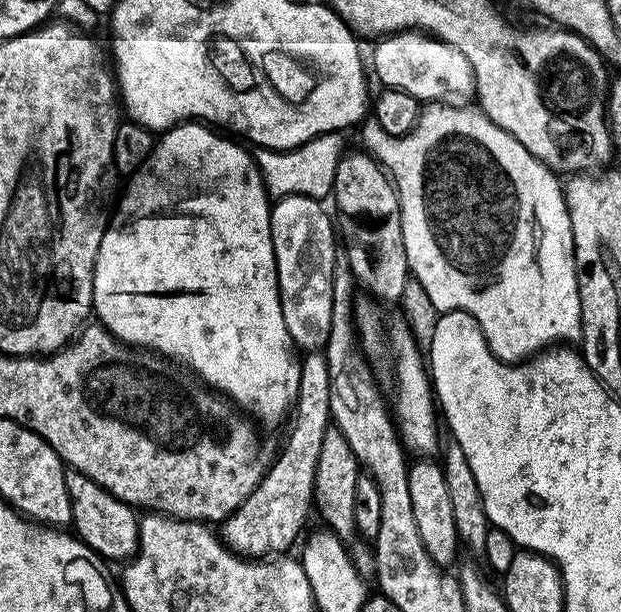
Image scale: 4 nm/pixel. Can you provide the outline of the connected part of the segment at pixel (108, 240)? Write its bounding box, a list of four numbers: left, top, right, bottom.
[93,120,301,422]

